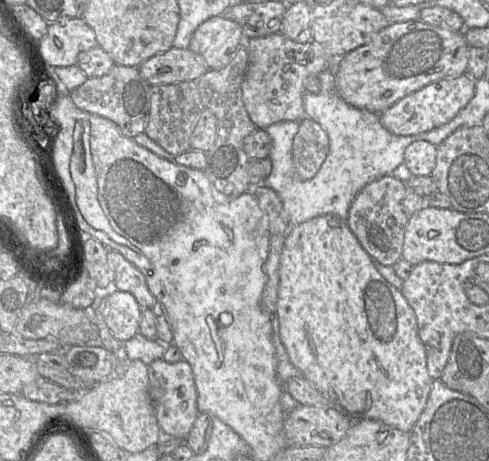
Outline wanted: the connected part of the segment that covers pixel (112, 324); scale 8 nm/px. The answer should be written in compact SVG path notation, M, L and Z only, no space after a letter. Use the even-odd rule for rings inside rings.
M111 288L105 293L105 323L113 337L125 342L134 337L140 326L142 308L126 291Z

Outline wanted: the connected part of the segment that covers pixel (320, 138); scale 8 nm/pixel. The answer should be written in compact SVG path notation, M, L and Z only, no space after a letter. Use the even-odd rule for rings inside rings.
M304 116L293 138L292 162L295 178L300 181L312 179L319 171L329 151L326 131L311 118Z

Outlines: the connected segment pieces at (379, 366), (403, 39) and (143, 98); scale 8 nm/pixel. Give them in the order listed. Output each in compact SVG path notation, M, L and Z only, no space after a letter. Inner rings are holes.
M322 215L291 226L285 236L279 261L279 285L275 313L279 322L281 342L291 363L326 398L328 407L339 411L350 423L369 419L410 433L423 412L431 391L433 378L428 373L425 347L418 336L416 316L401 291L391 285L376 270L372 258L365 252L345 220L335 215Z
M420 20L390 23L367 43L336 61L335 86L339 96L349 105L369 112L381 113L405 96L438 80L466 73L468 45L464 31L455 32Z
M115 64L101 77L87 78L82 85L71 91L69 96L77 108L113 121L125 136L134 139L145 130L151 87L142 77L138 67Z

